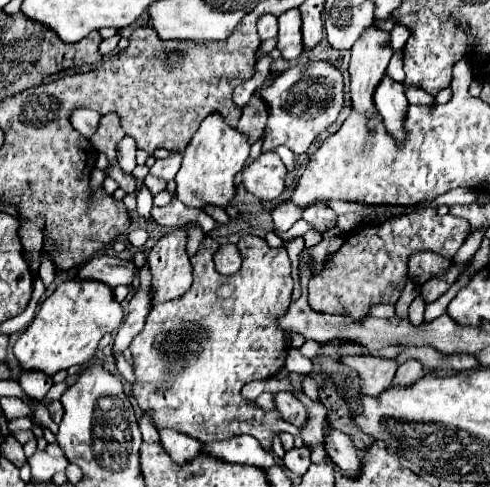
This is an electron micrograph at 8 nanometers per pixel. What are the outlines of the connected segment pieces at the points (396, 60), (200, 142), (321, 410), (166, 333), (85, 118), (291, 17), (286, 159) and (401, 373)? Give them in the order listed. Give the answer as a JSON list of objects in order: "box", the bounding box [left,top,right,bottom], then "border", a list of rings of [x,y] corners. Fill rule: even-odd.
[{"box":[387,51,405,83],"border":[[[402,51],[395,52],[387,67],[389,76],[400,83],[404,83],[405,73],[403,70]]]},{"box":[175,115,249,209],"border":[[[209,115],[193,135],[187,149],[183,151],[183,163],[175,177],[177,199],[187,207],[201,209],[207,205],[215,205],[227,209],[233,203],[237,191],[235,175],[245,167],[247,157],[249,157],[247,137],[243,137],[243,133],[223,123],[221,115]]]},{"box":[279,372,327,462],"border":[[[281,372],[279,375],[288,375],[293,386],[293,394],[303,403],[308,411],[308,419],[305,427],[300,430],[304,445],[311,451],[311,462],[327,461],[327,453],[323,447],[324,426],[327,418],[327,410],[321,404],[309,399],[302,390],[301,381],[303,375]]]},{"box":[131,237,299,451],"border":[[[243,237],[239,243],[239,251],[243,257],[243,267],[233,275],[233,283],[237,287],[235,295],[227,301],[217,299],[217,271],[213,265],[213,253],[219,249],[219,243],[207,243],[203,239],[199,251],[191,257],[193,265],[193,285],[191,289],[175,301],[157,305],[151,309],[145,329],[131,341],[133,351],[133,371],[135,383],[131,385],[131,393],[137,399],[137,405],[145,415],[153,419],[157,431],[173,429],[177,433],[189,435],[201,443],[213,443],[221,439],[231,439],[233,435],[251,435],[255,437],[263,449],[271,451],[275,433],[291,433],[299,437],[299,429],[285,423],[277,409],[263,411],[255,405],[255,401],[247,401],[241,397],[241,387],[249,381],[265,381],[277,375],[285,367],[287,359],[287,343],[285,331],[279,327],[279,317],[287,313],[291,305],[293,277],[291,277],[291,261],[287,251],[271,249],[259,237]]]},{"box":[71,109,99,139],"border":[[[73,109],[71,113],[71,125],[73,129],[77,129],[79,133],[83,133],[87,139],[91,137],[91,133],[95,133],[95,125],[99,125],[99,113],[91,111],[91,109]]]},{"box":[277,9,303,61],"border":[[[289,9],[279,17],[279,35],[277,35],[277,49],[281,51],[283,59],[293,61],[303,51],[301,33],[301,17],[297,9]]]},{"box":[275,145,297,173],"border":[[[281,145],[279,149],[275,149],[275,153],[277,153],[279,157],[281,157],[281,161],[285,163],[285,167],[287,167],[287,171],[291,173],[291,171],[295,169],[295,161],[297,161],[297,157],[295,157],[295,155],[293,155],[293,153],[291,153],[291,151],[287,149],[287,147],[283,147],[283,145]]]},{"box":[393,361,423,387],"border":[[[407,361],[407,363],[403,363],[403,365],[397,369],[397,373],[395,373],[395,377],[393,377],[393,383],[399,385],[399,387],[409,387],[409,385],[413,385],[421,375],[423,375],[423,365],[421,365],[419,361]]]}]

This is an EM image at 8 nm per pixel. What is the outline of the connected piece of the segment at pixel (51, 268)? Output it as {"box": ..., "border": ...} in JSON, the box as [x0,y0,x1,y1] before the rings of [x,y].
{"box":[39,253,55,287],"border":[[[43,253],[43,255],[41,255],[39,277],[41,277],[41,281],[45,283],[45,287],[49,287],[49,285],[53,283],[53,279],[55,279],[55,265],[53,265],[53,261],[49,259],[49,255],[47,255],[47,253]]]}

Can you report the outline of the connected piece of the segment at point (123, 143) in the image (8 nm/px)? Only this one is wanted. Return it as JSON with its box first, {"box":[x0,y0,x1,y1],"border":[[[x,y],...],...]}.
{"box":[117,137,135,173],"border":[[[123,137],[117,145],[117,163],[123,169],[123,173],[131,173],[135,169],[135,141],[131,141],[131,137]]]}

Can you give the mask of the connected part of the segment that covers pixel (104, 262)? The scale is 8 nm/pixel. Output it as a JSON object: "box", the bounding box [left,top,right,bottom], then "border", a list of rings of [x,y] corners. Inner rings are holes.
{"box":[77,255,135,289],"border":[[[101,255],[101,257],[93,257],[89,259],[85,265],[81,265],[77,269],[77,279],[89,279],[89,281],[101,281],[105,285],[109,285],[111,289],[117,285],[129,285],[131,279],[135,275],[135,265],[133,261],[123,261],[119,257],[109,257],[109,255]]]}

